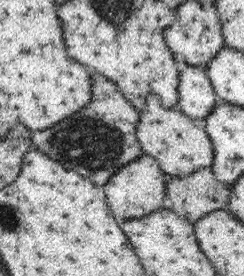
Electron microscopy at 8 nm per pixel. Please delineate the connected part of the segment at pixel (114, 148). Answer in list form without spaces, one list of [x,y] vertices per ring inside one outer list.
[[[93,74],[91,88],[93,88],[93,100],[89,106],[73,114],[71,118],[63,120],[61,124],[55,124],[43,132],[33,132],[31,138],[41,152],[49,154],[65,168],[75,170],[77,174],[103,186],[116,172],[119,172],[120,168],[144,154],[141,143],[136,138],[140,113],[105,76]]]

